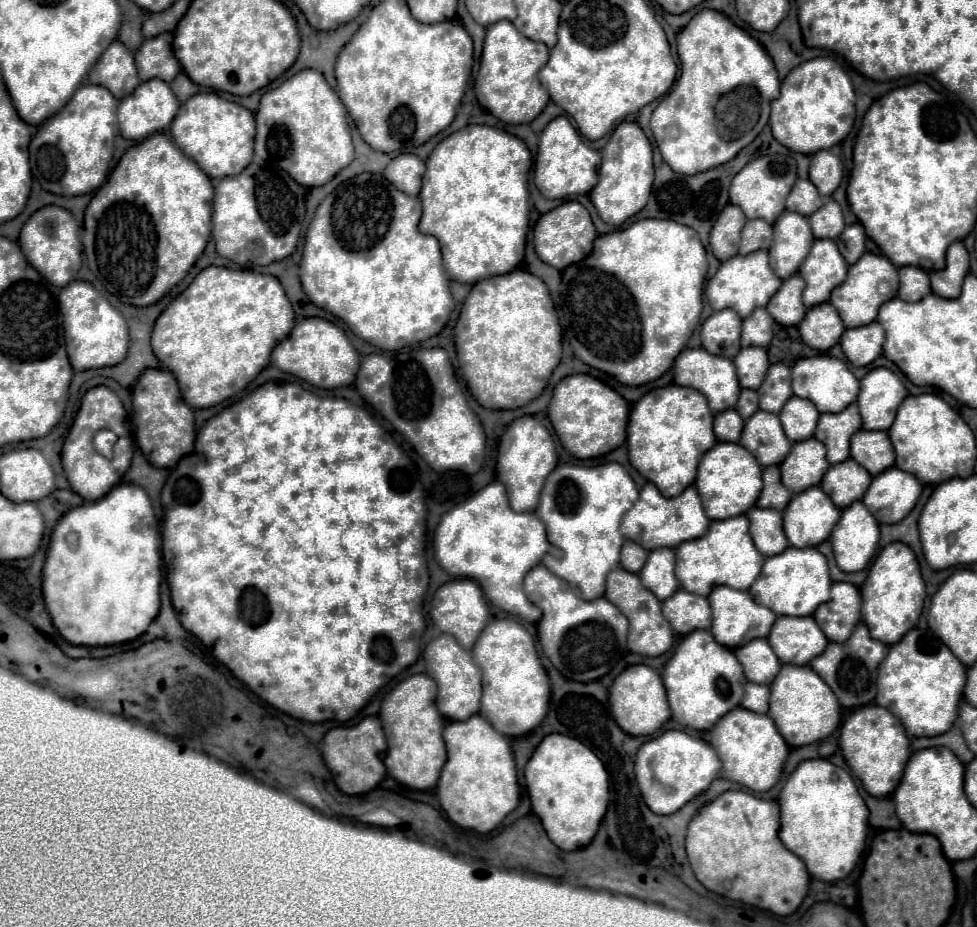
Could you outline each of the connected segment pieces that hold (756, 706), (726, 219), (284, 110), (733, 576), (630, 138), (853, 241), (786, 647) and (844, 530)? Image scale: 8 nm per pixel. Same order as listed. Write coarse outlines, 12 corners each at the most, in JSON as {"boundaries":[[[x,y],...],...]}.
{"boundaries":[[[746,683],[742,707],[768,713],[770,690],[766,685]],[[726,205],[710,233],[716,259],[738,255],[746,217]],[[304,69],[256,111],[254,153],[304,187],[352,163],[346,109]],[[744,515],[676,549],[688,593],[750,589],[764,555]],[[622,121],[602,149],[590,199],[622,225],[652,193],[652,145]],[[860,223],[848,225],[836,239],[842,257],[856,263],[866,243]],[[778,617],[768,643],[782,663],[808,665],[828,639],[814,617]],[[862,501],[842,509],[830,535],[838,567],[862,571],[878,521]]]}

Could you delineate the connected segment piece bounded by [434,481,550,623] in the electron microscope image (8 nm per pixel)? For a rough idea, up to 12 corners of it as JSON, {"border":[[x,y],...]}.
{"border":[[492,481],[444,513],[434,557],[532,623],[522,581],[548,547]]}

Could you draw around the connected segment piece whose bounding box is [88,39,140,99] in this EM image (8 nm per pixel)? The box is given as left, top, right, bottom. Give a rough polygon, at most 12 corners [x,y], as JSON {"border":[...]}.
{"border":[[116,39],[88,81],[116,99],[140,83],[134,55]]}

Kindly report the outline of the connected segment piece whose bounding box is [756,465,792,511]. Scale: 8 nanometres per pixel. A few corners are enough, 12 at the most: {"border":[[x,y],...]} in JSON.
{"border":[[776,465],[764,467],[756,505],[784,511],[792,493]]}

